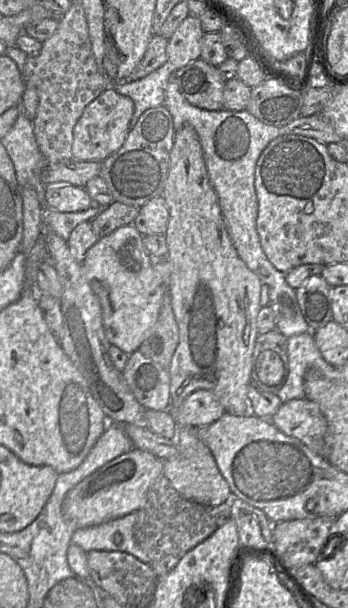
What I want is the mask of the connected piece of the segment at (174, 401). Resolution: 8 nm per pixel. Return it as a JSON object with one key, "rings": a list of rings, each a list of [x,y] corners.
{"rings":[[[189,125],[177,130],[174,135],[174,144],[170,153],[170,163],[168,176],[165,181],[163,196],[169,207],[170,217],[166,232],[167,244],[171,259],[171,276],[169,292],[171,296],[172,309],[179,328],[179,342],[174,352],[171,364],[168,368],[170,373],[170,408],[178,408],[182,405],[187,396],[198,390],[210,390],[225,408],[227,413],[235,416],[252,416],[251,400],[248,398],[248,386],[251,381],[252,355],[255,341],[258,336],[257,315],[261,309],[260,292],[262,283],[259,277],[250,270],[243,260],[239,257],[230,235],[227,230],[224,216],[216,191],[214,190],[207,171],[204,160],[203,150],[196,131]]]}

